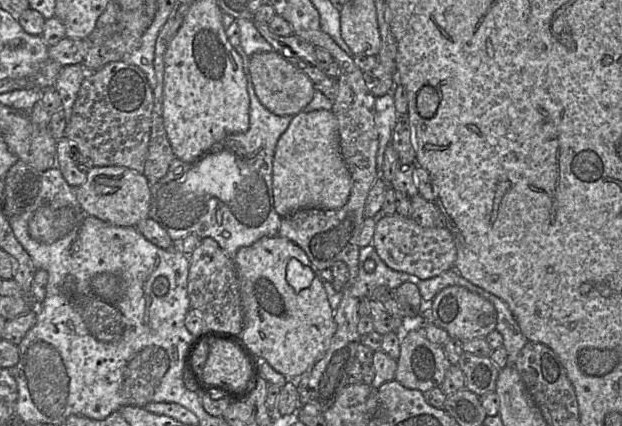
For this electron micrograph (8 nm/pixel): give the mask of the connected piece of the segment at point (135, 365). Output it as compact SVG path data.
M158 346L140 350L128 363L120 385L122 406L144 408L169 368L167 352Z

